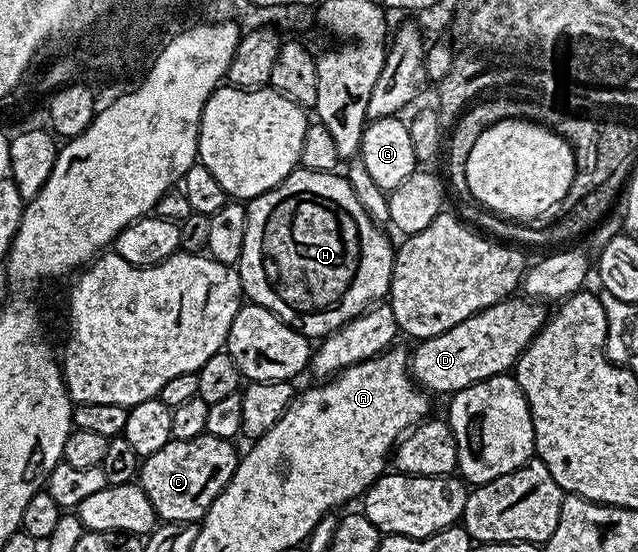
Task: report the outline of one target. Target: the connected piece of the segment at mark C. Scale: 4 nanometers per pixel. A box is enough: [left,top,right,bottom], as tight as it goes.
[140,434,240,524]

